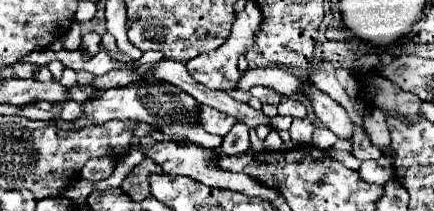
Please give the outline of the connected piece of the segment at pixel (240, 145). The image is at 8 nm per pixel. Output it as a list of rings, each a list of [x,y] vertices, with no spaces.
[[[237,123],[231,129],[231,133],[223,137],[223,143],[219,147],[219,151],[227,155],[239,155],[245,153],[247,149],[249,149],[249,129],[243,123]]]

